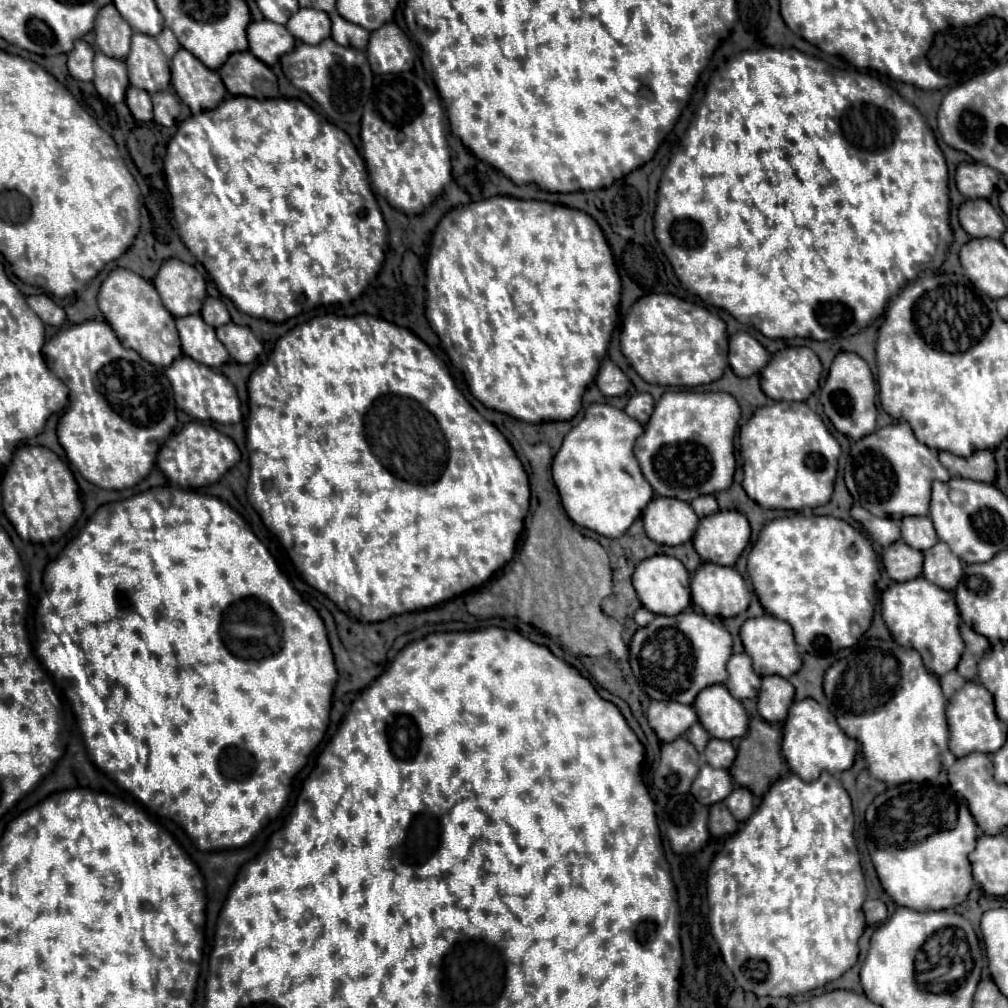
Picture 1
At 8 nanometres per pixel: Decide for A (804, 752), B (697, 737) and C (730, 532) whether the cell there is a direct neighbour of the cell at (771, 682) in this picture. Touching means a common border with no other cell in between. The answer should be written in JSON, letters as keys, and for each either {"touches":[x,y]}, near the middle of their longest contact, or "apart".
{"A":{"touches":[787,712]},"B":"apart","C":"apart"}

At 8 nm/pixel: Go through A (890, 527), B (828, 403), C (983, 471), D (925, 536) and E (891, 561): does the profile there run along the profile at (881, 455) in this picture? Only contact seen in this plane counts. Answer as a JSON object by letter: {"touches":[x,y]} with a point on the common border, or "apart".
{"A":{"touches":[874,514]},"B":{"touches":[864,434]},"C":{"touches":[943,465]},"D":{"touches":[913,515]},"E":"apart"}

